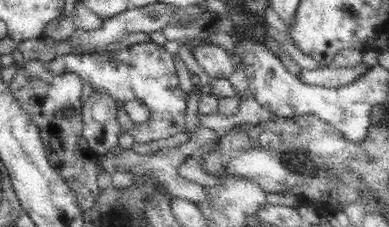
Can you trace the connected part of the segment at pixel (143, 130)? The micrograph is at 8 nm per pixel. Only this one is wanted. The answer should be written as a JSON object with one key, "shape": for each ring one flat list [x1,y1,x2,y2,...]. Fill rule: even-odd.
{"shape":[[154,42,137,43,129,45,127,49,119,49,112,52,99,52,94,56,88,53,74,54,72,51,58,50,49,58,43,58,45,68,54,75,62,75,62,73,78,74,83,83,88,82,92,86,93,91,105,91,116,102,120,102,120,108,116,111,118,123,120,124,121,133,128,133,134,136,134,141,138,143,150,143,157,139,168,138,176,133,185,131,185,117,187,108,187,94,182,91,180,82,178,82,178,74,174,66,174,57,164,49,164,46,158,45],[132,100,142,101,150,110,149,119,144,123,135,123,122,105,126,101]]}

